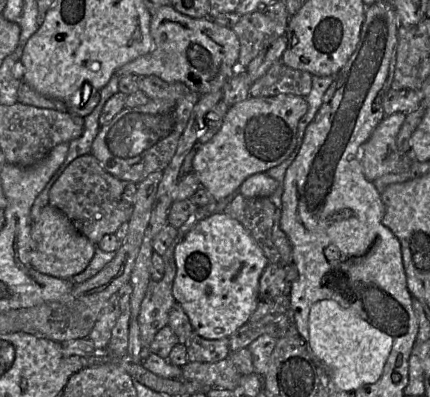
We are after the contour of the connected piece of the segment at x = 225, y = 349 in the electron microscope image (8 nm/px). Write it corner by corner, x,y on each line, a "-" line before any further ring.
194,330
183,342
189,362
216,363
231,353
228,338
208,340

